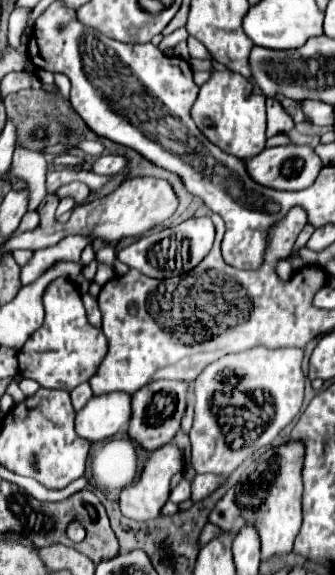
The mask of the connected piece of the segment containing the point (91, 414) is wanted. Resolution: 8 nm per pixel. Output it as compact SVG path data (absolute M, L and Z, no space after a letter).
M110 392L92 396L86 406L76 412L76 432L88 442L112 438L126 428L130 420L130 394Z

